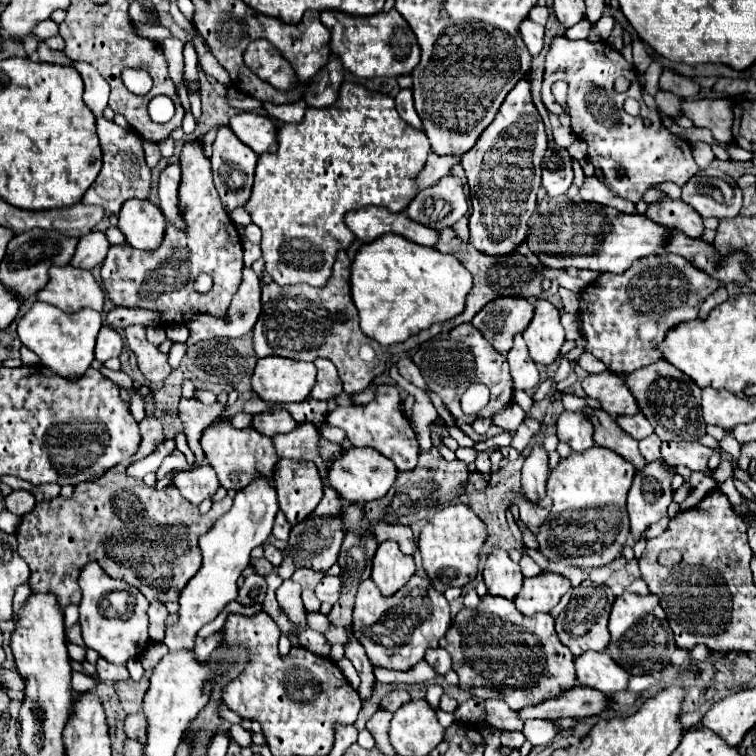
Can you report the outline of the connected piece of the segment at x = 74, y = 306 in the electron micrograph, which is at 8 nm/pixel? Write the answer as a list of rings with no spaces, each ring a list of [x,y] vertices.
[[[52,267],[50,283],[38,291],[38,301],[56,305],[64,313],[76,313],[84,307],[102,311],[104,291],[88,269]]]

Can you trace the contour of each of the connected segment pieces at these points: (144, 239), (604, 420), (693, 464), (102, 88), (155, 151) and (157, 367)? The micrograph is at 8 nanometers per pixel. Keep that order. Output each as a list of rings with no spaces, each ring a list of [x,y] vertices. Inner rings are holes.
[[[130,199],[118,215],[118,229],[124,233],[128,245],[142,251],[154,251],[162,245],[166,219],[156,205],[150,201]]]
[[[586,409],[586,413],[590,415],[590,419],[594,419],[594,429],[596,429],[594,443],[596,445],[602,445],[610,451],[616,451],[626,461],[630,461],[638,471],[642,471],[646,467],[646,461],[638,451],[638,441],[630,439],[630,435],[626,435],[626,431],[622,431],[618,427],[614,417],[610,417],[606,411]]]
[[[662,443],[662,457],[670,467],[686,465],[690,471],[702,471],[706,475],[710,471],[708,459],[711,455],[712,449],[700,443]]]
[[[72,63],[72,67],[80,73],[84,81],[84,103],[96,117],[102,117],[102,109],[108,105],[108,95],[110,95],[106,79],[102,79],[98,71],[88,63]]]
[[[144,141],[144,151],[146,151],[146,163],[148,163],[148,167],[152,169],[152,167],[156,167],[156,163],[160,161],[160,149],[158,149],[158,145],[156,143],[150,143],[150,141]]]
[[[128,327],[126,339],[130,343],[130,349],[138,357],[138,367],[146,379],[156,383],[156,381],[164,381],[170,375],[172,367],[168,363],[168,355],[160,353],[160,349],[146,339],[144,327]]]

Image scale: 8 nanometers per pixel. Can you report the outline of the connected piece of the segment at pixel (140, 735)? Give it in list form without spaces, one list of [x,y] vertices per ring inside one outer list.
[[[136,713],[136,715],[128,715],[124,721],[124,731],[130,739],[140,741],[142,745],[146,743],[146,729],[148,729],[148,721],[144,717],[144,713]]]

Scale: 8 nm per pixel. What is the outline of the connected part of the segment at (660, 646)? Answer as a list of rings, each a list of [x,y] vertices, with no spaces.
[[[620,595],[612,605],[608,629],[612,633],[612,643],[606,649],[608,655],[616,663],[620,663],[620,667],[626,667],[626,671],[630,671],[632,675],[652,675],[670,665],[670,657],[676,649],[676,643],[666,613],[660,607],[660,599],[656,595]]]

